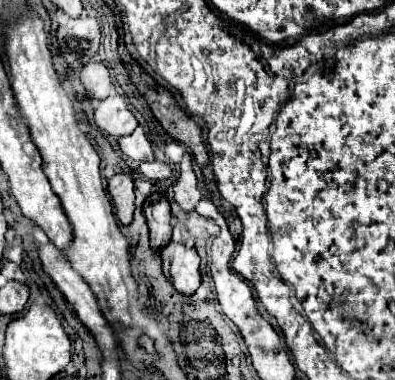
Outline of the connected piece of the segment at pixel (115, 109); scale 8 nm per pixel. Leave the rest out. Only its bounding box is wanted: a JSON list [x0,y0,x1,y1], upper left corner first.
[95,95,137,139]

